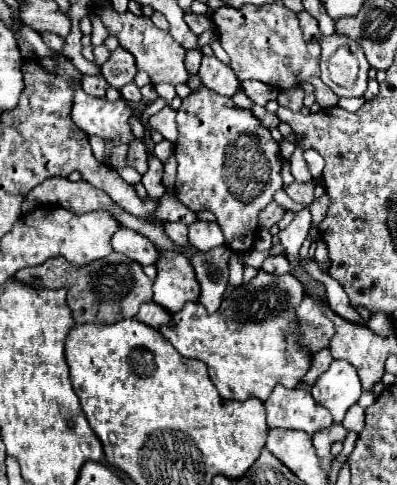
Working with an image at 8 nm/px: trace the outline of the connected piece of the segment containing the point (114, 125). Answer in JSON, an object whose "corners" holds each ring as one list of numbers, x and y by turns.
{"corners":[[81,87,75,89,73,99,73,123,83,129,87,135,99,135,101,139,113,141,113,155,109,165,113,169,125,165,127,145,135,139,129,129,129,117,133,111,125,105,125,101,107,101,107,99,93,99,83,93]]}

